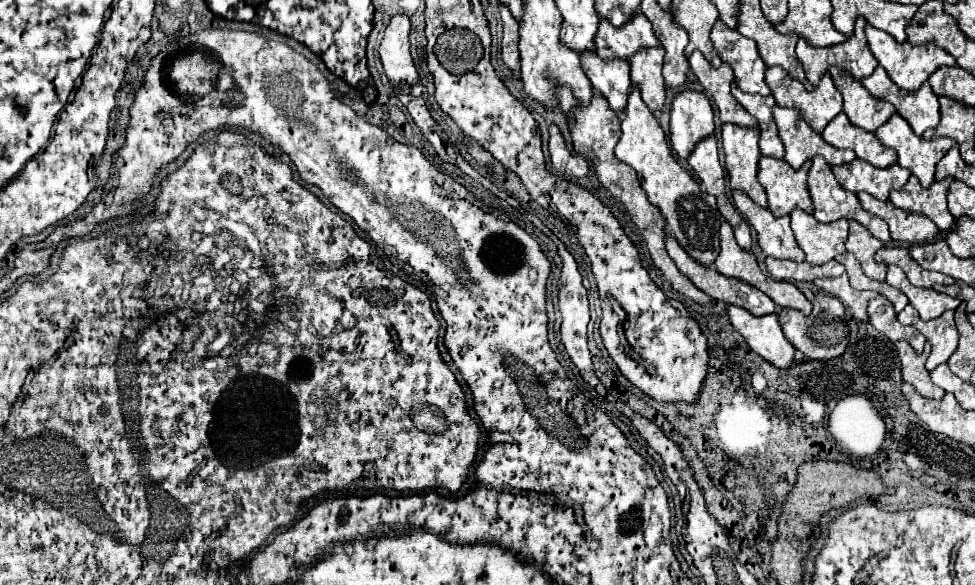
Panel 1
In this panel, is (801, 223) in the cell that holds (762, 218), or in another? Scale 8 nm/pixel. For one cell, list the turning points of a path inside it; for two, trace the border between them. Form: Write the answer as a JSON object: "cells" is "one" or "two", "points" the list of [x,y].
{"cells":"two","points":[[789,215],[790,225],[793,234],[795,235],[798,245],[802,248],[802,251],[804,251],[805,253],[805,260]]}

